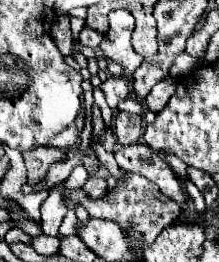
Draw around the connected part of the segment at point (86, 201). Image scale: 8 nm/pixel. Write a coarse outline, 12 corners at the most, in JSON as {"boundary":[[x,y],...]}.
{"boundary":[[126,174],[100,200],[66,192],[94,218],[128,228],[150,246],[180,206],[156,184]]}

